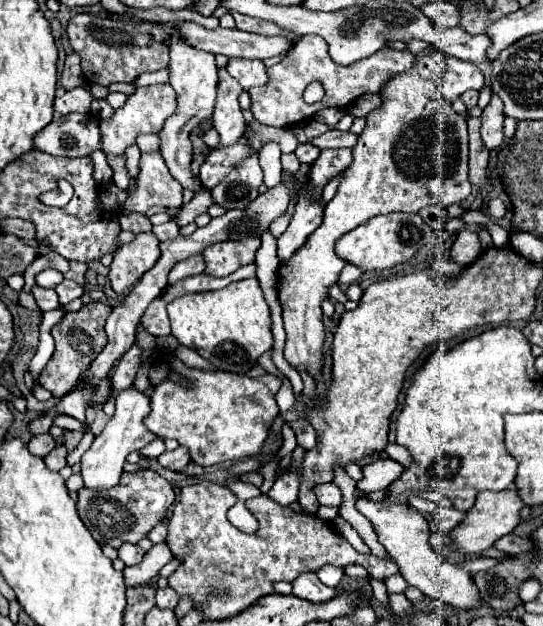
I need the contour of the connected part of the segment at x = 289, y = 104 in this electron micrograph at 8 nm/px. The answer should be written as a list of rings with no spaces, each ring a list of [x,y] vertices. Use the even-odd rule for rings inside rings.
[[[306,35],[300,37],[296,41],[296,49],[292,47],[290,55],[286,53],[282,57],[280,63],[268,67],[268,85],[266,87],[254,87],[250,89],[250,97],[252,97],[252,113],[254,117],[264,123],[264,125],[274,125],[274,127],[290,127],[294,123],[306,121],[310,119],[316,111],[324,109],[324,107],[336,107],[336,109],[346,109],[350,107],[358,97],[366,95],[366,93],[380,93],[386,79],[394,75],[402,75],[402,71],[406,71],[408,67],[414,65],[416,55],[410,51],[396,51],[390,47],[384,47],[382,51],[378,51],[376,55],[370,55],[366,59],[360,59],[358,63],[352,63],[348,67],[336,65],[330,55],[328,55],[328,45],[322,37],[318,35]],[[312,81],[320,81],[326,95],[320,103],[308,105],[302,95],[304,89],[312,83]]]

